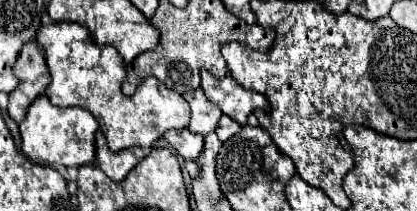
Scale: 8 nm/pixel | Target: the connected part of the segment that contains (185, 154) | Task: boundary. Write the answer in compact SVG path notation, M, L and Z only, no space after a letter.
M170 130L162 136L170 148L174 148L184 160L196 160L202 152L204 138L200 134L192 134L190 130Z

